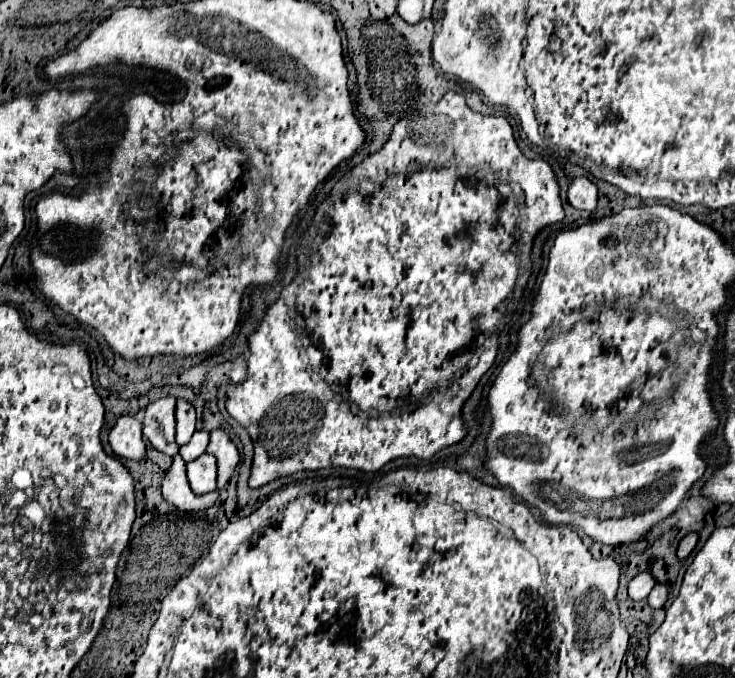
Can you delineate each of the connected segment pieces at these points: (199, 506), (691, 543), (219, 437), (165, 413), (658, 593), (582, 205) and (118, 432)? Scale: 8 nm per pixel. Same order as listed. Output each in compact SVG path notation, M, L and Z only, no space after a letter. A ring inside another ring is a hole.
M180 454L174 456L174 462L162 482L162 496L168 504L176 506L182 512L200 512L210 508L218 500L218 492L208 492L202 496L196 496L186 478L186 462L182 460Z
M690 532L690 534L686 534L682 540L680 540L680 544L678 544L678 550L676 550L676 556L678 556L678 560L684 560L692 550L694 550L694 546L696 546L696 542L698 542L698 534L696 532Z
M214 430L214 432L210 432L210 444L208 444L206 452L216 456L216 460L218 460L218 492L220 492L228 484L228 480L232 478L232 474L240 462L238 450L224 430Z
M166 396L148 404L144 418L144 438L156 450L170 456L178 452L178 444L174 440L174 426L176 426L174 412L176 412L176 398Z
M656 584L648 596L648 604L652 608L662 608L666 604L666 600L668 600L668 588L664 584Z
M584 176L574 178L568 188L568 202L580 210L594 210L598 200L598 188Z
M130 414L118 418L116 426L108 434L108 442L114 454L124 460L144 460L146 458L146 444L142 440L142 424Z

